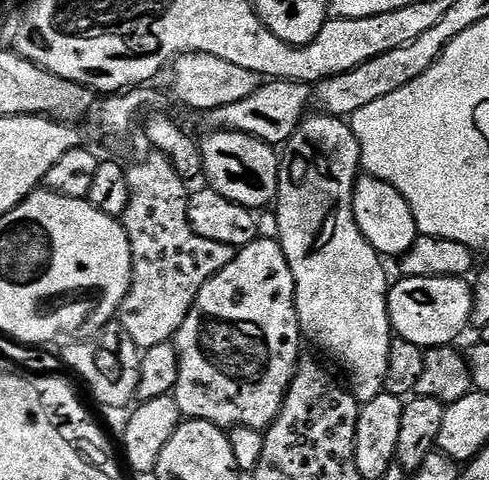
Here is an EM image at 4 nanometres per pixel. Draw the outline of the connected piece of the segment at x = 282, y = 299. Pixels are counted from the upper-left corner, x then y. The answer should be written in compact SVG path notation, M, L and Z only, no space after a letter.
M258 238L240 249L233 261L199 290L187 318L183 318L183 326L175 334L175 343L179 354L179 378L171 395L182 417L206 420L226 430L264 430L272 426L303 356L295 282L280 243L273 238Z

